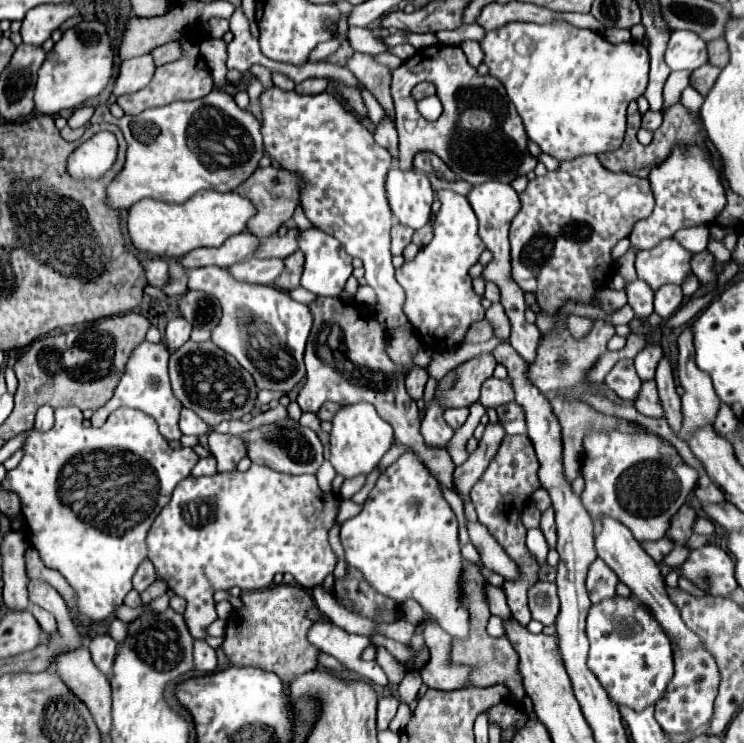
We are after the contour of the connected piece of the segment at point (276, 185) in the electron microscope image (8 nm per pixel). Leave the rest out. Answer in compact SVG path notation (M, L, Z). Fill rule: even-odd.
M265 167L265 169L255 169L253 175L237 187L239 195L245 195L257 213L249 219L247 231L253 233L257 239L263 239L267 235L277 233L281 223L287 223L293 219L295 203L299 201L299 191L297 191L297 177L285 169L275 169L275 167Z

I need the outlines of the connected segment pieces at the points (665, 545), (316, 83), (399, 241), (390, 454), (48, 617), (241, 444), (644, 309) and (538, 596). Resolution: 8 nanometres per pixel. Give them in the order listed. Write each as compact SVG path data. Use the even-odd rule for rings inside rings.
M663 537L663 539L653 541L653 543L643 543L643 549L655 559L655 563L661 563L665 559L665 555L669 555L669 551L673 549L673 541Z
M307 79L307 81L299 83L295 87L295 91L301 95L317 95L317 93L323 93L327 89L327 85L329 85L329 79Z
M395 223L393 229L391 229L391 253L393 255L401 255L401 251L411 243L411 237L413 237L413 229L401 225L401 223Z
M393 445L385 455L383 455L383 459L379 461L379 473L383 473L391 463L395 463L397 461L397 457L401 455L401 451L409 451L409 447L405 447L405 445Z
M33 605L33 607L31 607L31 613L37 617L37 623L41 625L41 629L43 629L47 635L55 635L55 633L57 633L57 619L55 619L49 611L45 611L43 607Z
M211 431L209 451L217 459L217 471L227 473L237 469L237 463L243 457L247 457L247 443L235 435L223 435L223 433Z
M639 279L627 285L627 297L629 297L629 305L633 307L635 315L645 319L653 313L653 291L647 283L641 283Z
M535 583L529 589L529 609L535 621L553 625L560 610L557 587L554 583Z

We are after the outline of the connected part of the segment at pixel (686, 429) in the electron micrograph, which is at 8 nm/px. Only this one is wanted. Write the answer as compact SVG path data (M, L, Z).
M687 327L679 335L677 345L679 345L677 375L679 375L681 387L685 389L685 393L681 397L681 407L683 407L681 439L687 441L695 429L699 429L705 423L715 421L715 415L719 409L719 399L717 399L717 393L713 391L709 375L705 375L695 363L691 327Z

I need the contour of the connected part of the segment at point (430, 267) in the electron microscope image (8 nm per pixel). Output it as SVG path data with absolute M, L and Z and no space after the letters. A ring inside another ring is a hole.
M437 191L441 209L433 225L433 239L419 249L417 257L397 269L395 277L405 289L405 315L421 333L423 343L431 349L455 349L465 343L465 335L475 321L481 321L485 309L481 297L475 293L469 269L479 261L485 245L477 235L477 217L467 197L455 191Z

